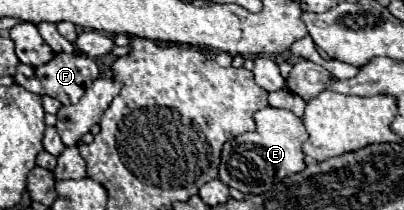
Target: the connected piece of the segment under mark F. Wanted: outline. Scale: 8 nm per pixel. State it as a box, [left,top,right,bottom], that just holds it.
[16,54,98,104]

